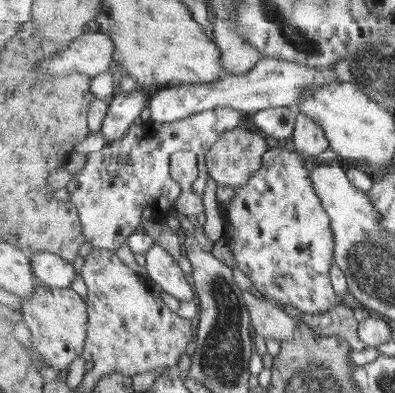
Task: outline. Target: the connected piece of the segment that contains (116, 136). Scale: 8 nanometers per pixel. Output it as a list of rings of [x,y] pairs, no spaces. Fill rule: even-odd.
[[[139,89],[130,93],[117,92],[114,99],[108,104],[108,115],[104,120],[100,133],[108,142],[120,141],[130,133],[134,121],[142,115],[146,107],[146,97]]]

